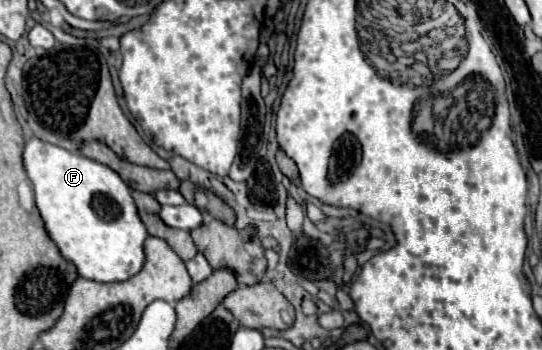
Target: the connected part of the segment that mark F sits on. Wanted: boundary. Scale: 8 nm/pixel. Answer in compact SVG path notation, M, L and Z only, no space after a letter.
M30 138L24 146L24 168L34 184L36 206L50 238L54 238L62 256L76 264L82 278L124 282L142 270L148 230L138 216L128 184L118 172L38 138Z

